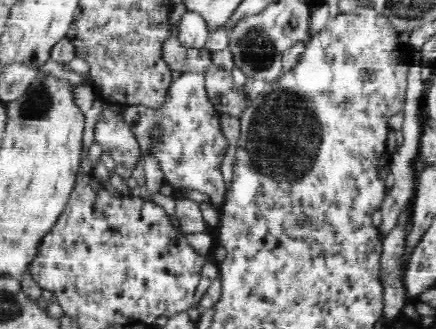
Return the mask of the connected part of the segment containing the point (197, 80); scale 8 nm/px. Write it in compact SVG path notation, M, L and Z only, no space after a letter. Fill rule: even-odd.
M181 73L176 80L171 82L165 102L157 111L149 109L143 104L127 105L123 112L123 119L134 131L140 145L141 156L150 154L150 156L154 156L158 160L160 171L163 173L166 184L173 187L176 191L190 189L206 194L210 197L211 203L216 208L219 208L224 203L227 190L223 182L221 166L224 154L226 154L226 149L228 148L228 139L220 131L219 112L210 102L204 82L204 74L202 73ZM154 120L161 124L161 127L164 129L164 136L155 147L152 147L150 139L148 139L148 130L150 130Z

